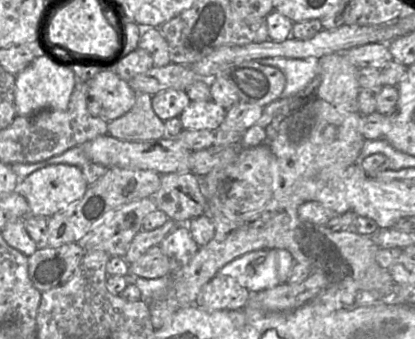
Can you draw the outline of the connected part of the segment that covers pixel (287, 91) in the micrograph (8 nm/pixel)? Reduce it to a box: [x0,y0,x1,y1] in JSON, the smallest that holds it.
[258,57,319,98]

